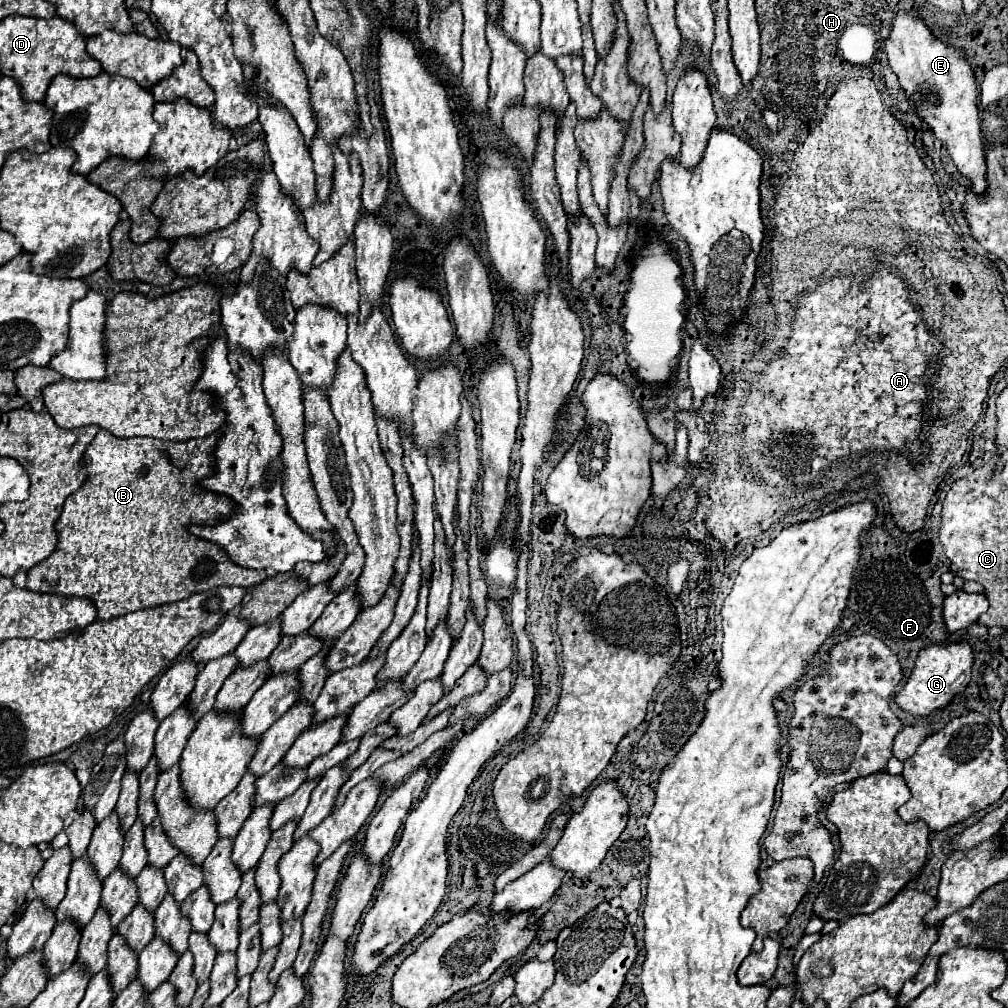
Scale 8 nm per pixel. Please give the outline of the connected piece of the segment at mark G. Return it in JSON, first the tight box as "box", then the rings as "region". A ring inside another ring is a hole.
{"box":[895,643,973,717],"region":[[[943,643],[943,645],[927,645],[919,651],[915,667],[901,691],[895,695],[895,703],[915,715],[915,717],[929,717],[931,713],[945,709],[971,681],[971,665],[973,665],[973,649],[969,643]]]}

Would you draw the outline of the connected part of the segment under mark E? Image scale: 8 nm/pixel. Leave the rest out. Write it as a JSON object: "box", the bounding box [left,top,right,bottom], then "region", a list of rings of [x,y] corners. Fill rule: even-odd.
{"box":[881,11,987,193],"region":[[[895,11],[889,37],[883,41],[881,49],[887,55],[887,63],[897,75],[905,97],[915,103],[917,115],[929,125],[933,135],[947,145],[947,151],[961,175],[975,187],[977,193],[983,193],[983,189],[987,187],[983,159],[985,147],[981,141],[981,121],[977,115],[979,109],[975,71],[967,61],[967,53],[939,41],[925,25],[923,17],[913,11]]]}

